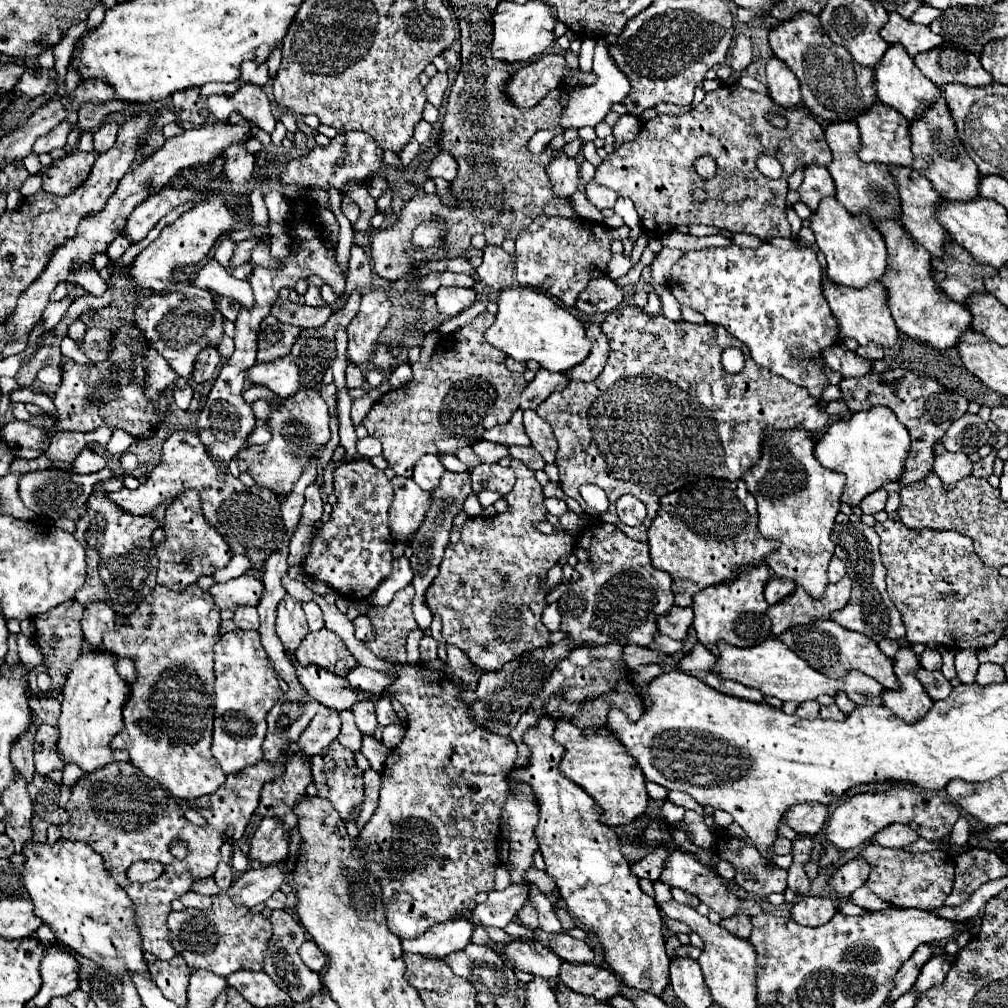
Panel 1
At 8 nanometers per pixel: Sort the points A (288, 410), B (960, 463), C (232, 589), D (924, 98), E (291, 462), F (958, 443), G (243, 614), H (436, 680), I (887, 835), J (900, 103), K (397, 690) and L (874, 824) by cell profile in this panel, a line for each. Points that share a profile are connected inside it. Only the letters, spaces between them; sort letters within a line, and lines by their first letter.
A E
B
C
D J
F
G
H K
I
L

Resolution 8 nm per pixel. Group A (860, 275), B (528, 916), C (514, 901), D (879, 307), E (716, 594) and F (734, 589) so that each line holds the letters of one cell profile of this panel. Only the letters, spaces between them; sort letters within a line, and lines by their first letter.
A
B
C
D
E F

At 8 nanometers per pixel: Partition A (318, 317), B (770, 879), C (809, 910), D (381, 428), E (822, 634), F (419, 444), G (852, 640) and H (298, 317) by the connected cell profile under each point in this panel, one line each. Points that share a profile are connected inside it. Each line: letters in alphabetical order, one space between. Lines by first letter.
A H
B
C
D F
E G

